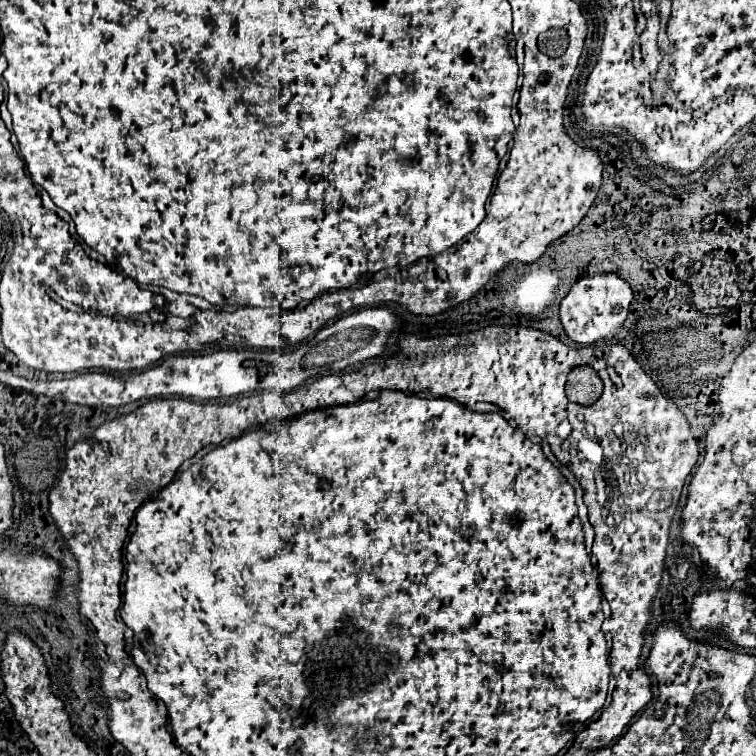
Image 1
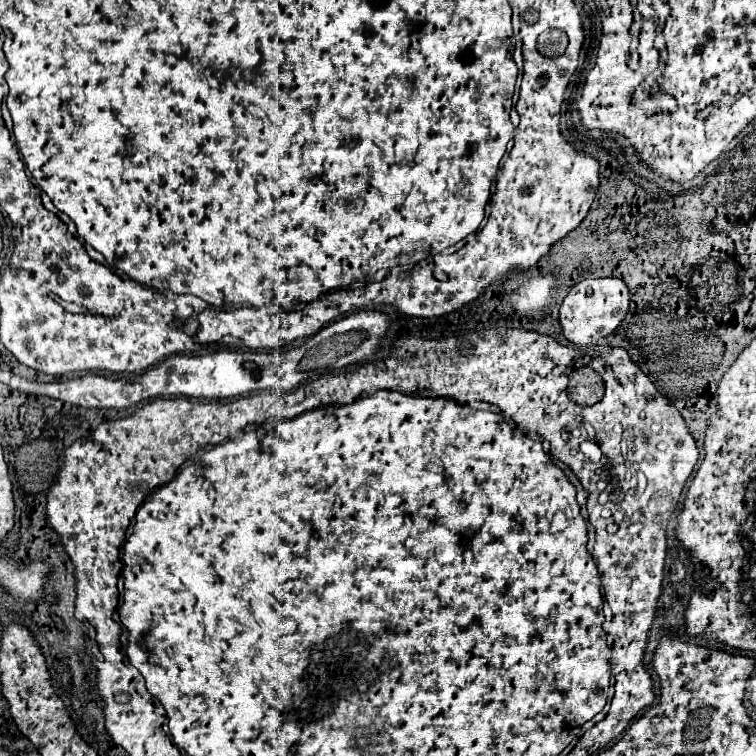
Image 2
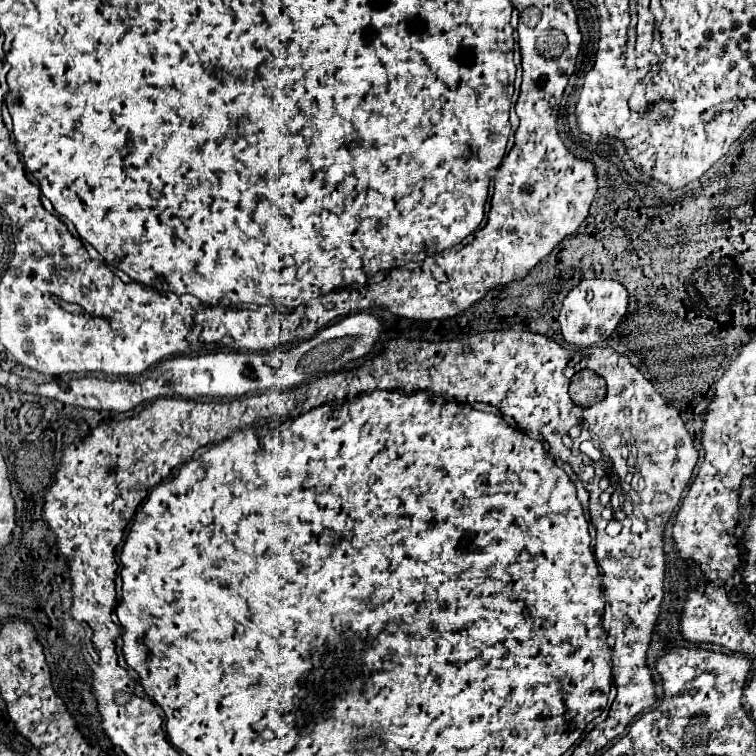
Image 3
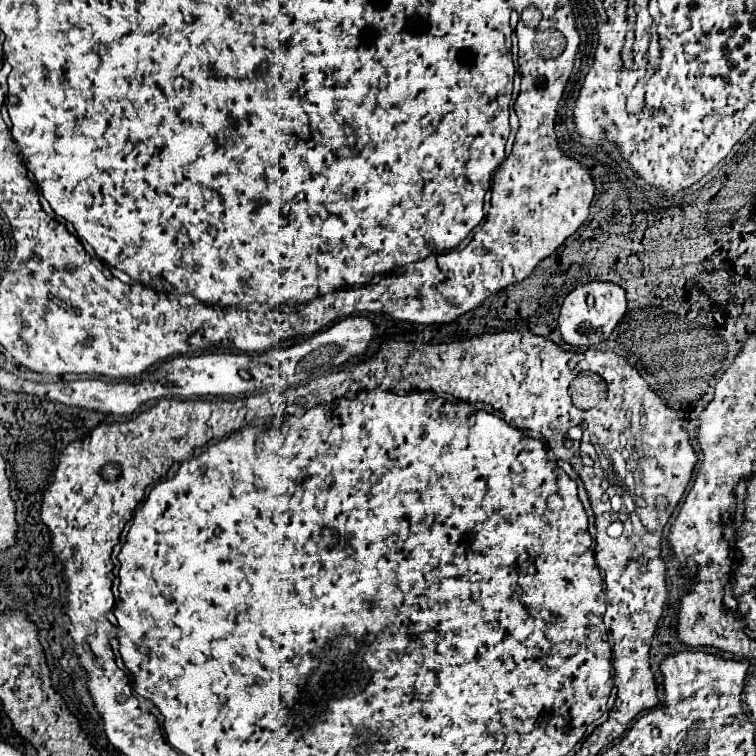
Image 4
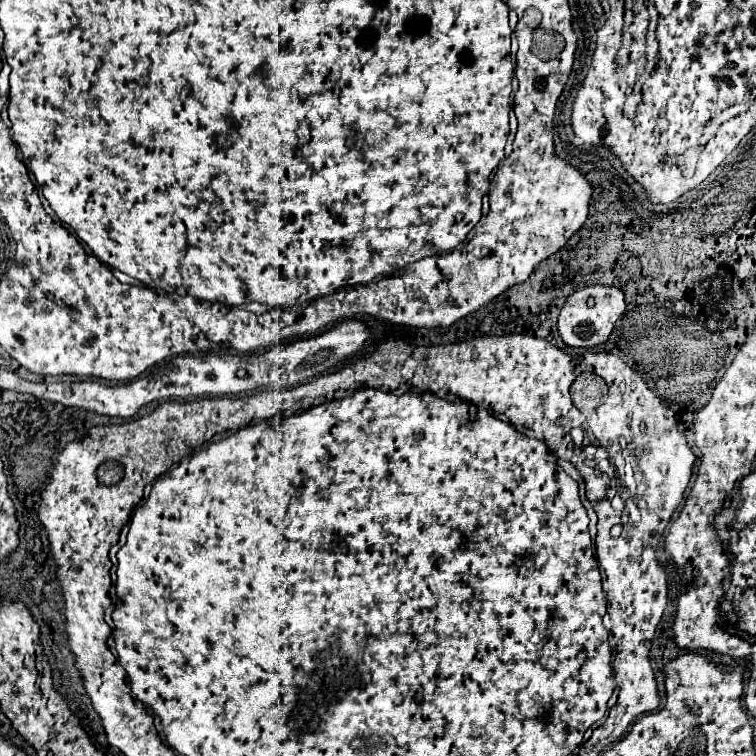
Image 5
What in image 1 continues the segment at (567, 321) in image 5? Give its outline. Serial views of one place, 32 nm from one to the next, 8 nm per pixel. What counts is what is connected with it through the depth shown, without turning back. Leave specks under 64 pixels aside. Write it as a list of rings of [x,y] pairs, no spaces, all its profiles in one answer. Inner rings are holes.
[[[614,272],[582,278],[570,288],[570,292],[566,294],[566,298],[560,304],[562,326],[574,342],[578,342],[582,346],[590,346],[590,344],[606,338],[618,326],[624,324],[632,298],[634,298],[634,292],[632,292],[630,284]]]

